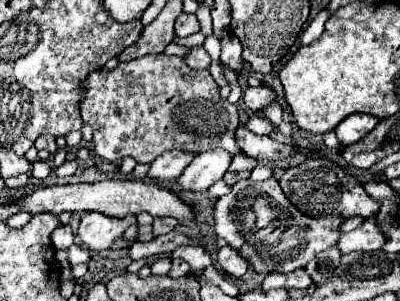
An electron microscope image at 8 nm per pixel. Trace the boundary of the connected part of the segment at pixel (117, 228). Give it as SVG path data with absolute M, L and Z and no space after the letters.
M84 213L80 219L78 237L92 251L110 249L112 241L118 235L122 235L126 231L126 227L134 221L136 221L136 217L132 217L132 215L118 219L118 217L108 217L102 213Z

